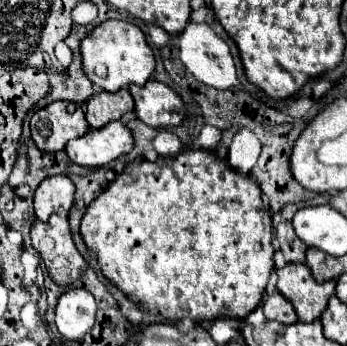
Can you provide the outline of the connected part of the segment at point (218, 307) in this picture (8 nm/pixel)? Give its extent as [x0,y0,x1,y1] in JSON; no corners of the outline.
[80,149,274,323]

